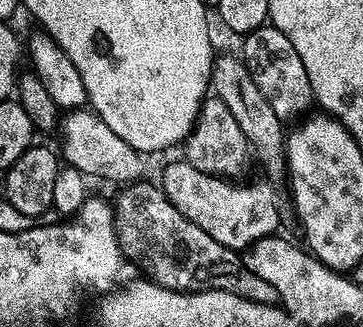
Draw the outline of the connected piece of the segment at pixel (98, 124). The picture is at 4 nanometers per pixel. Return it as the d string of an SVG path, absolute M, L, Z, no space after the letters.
M83 108L71 110L61 119L60 137L62 136L61 157L65 165L76 168L85 174L87 179L99 178L102 182L122 182L121 184L133 184L143 181L146 170L143 155L132 149L104 120L95 114L93 109Z

